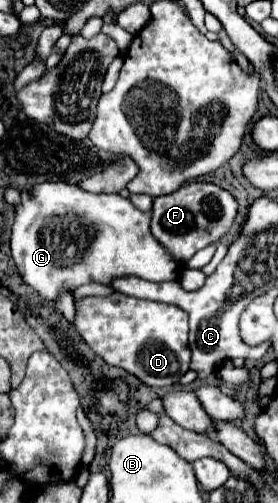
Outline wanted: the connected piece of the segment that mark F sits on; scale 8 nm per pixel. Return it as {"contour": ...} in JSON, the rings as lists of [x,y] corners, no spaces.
{"contour":[[[194,181],[182,185],[170,195],[154,199],[152,205],[152,235],[174,255],[178,263],[186,263],[202,247],[220,241],[232,227],[236,217],[236,199],[214,183]]]}

